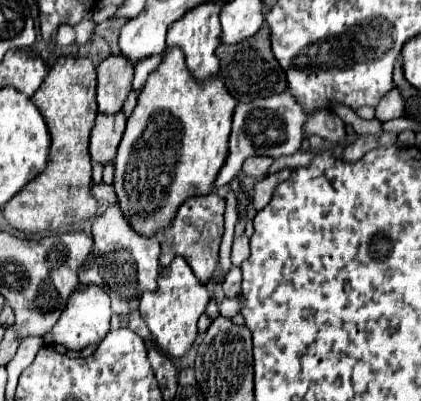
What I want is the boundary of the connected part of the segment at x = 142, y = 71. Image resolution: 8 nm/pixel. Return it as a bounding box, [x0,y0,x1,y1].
[133,59,159,91]

